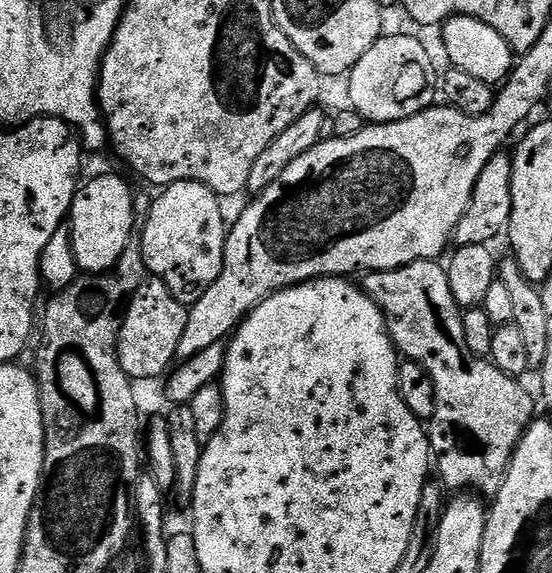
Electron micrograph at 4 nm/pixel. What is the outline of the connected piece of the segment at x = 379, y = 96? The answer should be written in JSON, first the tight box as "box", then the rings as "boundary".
{"box":[349,35,436,124],"boundary":[[[383,35],[374,43],[372,50],[356,62],[356,66],[350,69],[350,104],[349,107],[362,117],[363,121],[371,124],[394,124],[397,120],[403,120],[409,116],[415,116],[417,112],[431,107],[435,103],[436,76],[434,80],[434,60],[430,52],[414,36],[389,36]]]}

